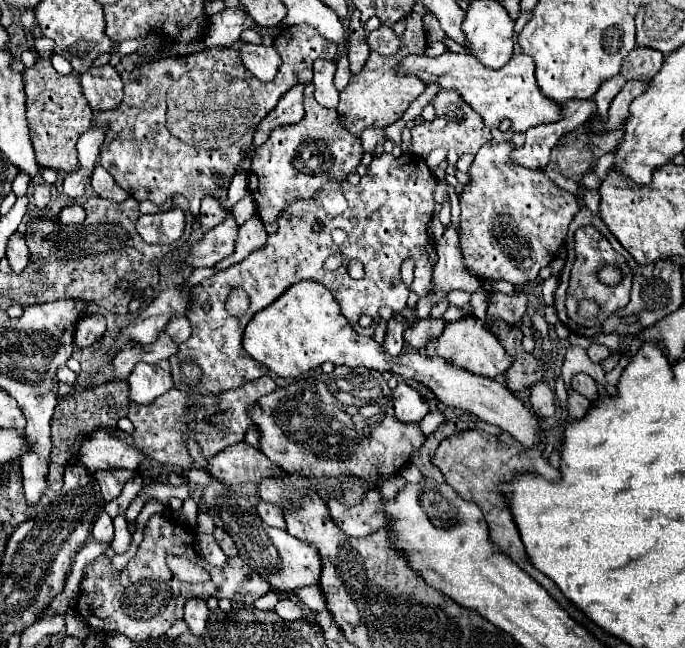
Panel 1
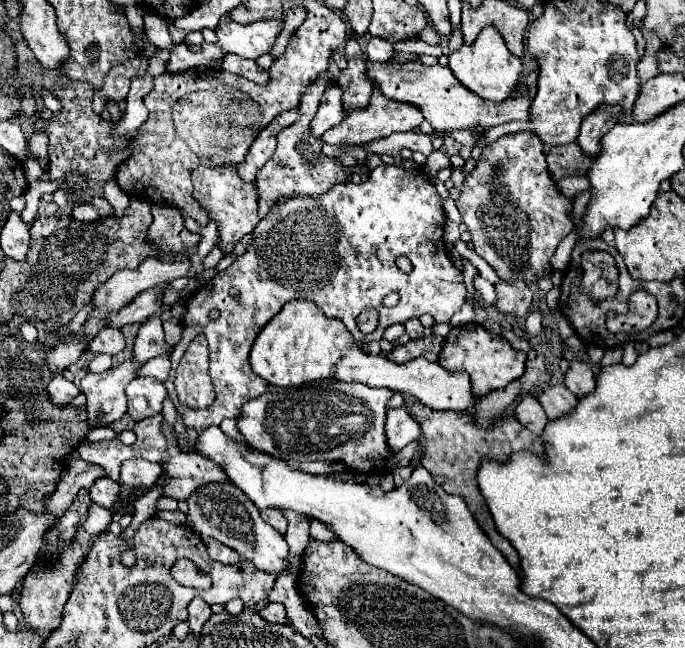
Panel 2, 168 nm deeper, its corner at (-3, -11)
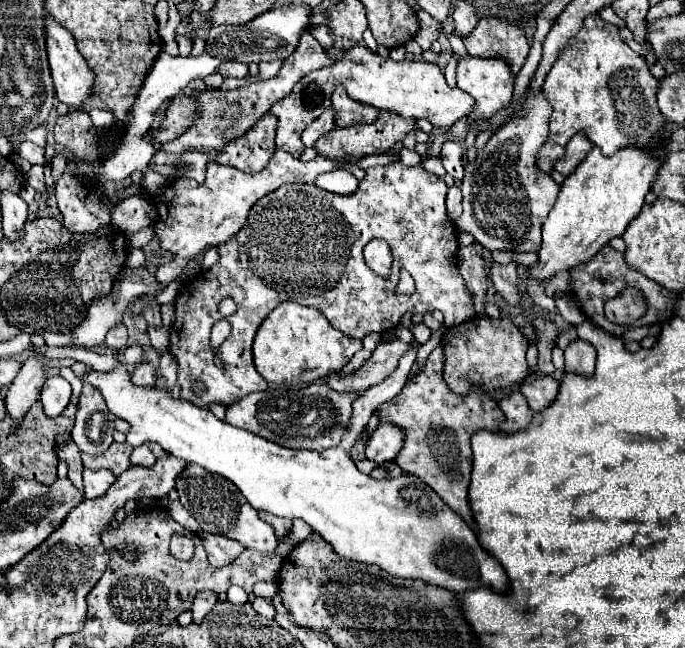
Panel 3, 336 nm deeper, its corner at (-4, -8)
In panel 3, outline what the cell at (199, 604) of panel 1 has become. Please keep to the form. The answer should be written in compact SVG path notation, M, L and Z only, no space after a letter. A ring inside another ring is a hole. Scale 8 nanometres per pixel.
M205 589L201 593L197 593L191 613L193 613L193 623L201 623L201 619L211 611L211 607L217 603L217 593Z

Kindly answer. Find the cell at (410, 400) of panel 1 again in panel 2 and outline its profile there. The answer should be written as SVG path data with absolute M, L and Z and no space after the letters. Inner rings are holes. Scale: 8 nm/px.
M402 404L398 408L388 410L388 420L386 420L386 438L388 446L398 452L410 442L420 438L420 424L416 424L414 416L408 412L408 406Z

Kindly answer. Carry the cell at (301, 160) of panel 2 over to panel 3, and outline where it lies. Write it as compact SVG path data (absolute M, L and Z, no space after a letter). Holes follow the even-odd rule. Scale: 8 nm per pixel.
M353 45L343 53L343 59L337 59L333 65L305 75L287 95L271 107L271 113L277 117L277 135L275 145L293 157L299 157L305 145L301 143L301 131L309 125L309 119L317 119L331 103L331 93L338 85L343 85L353 100L365 105L373 105L379 111L397 113L401 117L425 117L435 129L449 129L473 107L473 99L463 93L459 87L449 87L445 75L437 63L427 61L393 61L383 59L377 53L369 51L365 45Z

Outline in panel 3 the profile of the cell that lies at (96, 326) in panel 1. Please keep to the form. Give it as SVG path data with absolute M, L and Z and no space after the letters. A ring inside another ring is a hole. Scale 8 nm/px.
M117 323L113 329L109 329L105 337L105 345L111 351L123 351L127 347L127 329L123 323Z

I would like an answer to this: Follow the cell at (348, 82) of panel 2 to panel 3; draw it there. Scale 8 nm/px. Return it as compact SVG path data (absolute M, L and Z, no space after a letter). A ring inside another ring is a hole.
M335 87L333 91L333 109L335 109L335 127L373 123L379 117L379 111L375 107L353 101L343 87Z

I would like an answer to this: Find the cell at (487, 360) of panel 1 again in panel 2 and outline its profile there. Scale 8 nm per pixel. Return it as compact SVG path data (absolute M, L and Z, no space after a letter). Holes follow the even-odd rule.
M472 322L472 324L464 324L464 326L454 326L450 330L450 334L444 338L444 346L442 346L438 362L446 370L466 370L472 378L474 394L486 396L492 390L506 388L512 380L516 380L524 374L526 352L514 350L506 338L490 334L480 324Z

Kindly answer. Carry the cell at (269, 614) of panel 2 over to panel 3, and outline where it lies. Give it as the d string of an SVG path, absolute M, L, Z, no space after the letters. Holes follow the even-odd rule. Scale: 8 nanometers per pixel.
M255 597L253 599L253 609L263 615L265 619L273 619L275 617L275 607L273 607L273 601L271 599L263 599L263 597Z

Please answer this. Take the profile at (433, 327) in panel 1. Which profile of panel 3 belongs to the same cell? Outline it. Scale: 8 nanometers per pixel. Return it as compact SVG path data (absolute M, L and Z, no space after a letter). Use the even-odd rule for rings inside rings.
M399 339L395 341L385 341L379 343L377 349L373 351L371 359L365 361L357 371L351 375L341 375L339 371L333 371L327 375L327 385L331 389L337 389L341 393L349 391L365 391L373 385L379 385L387 375L393 373L397 367L399 357L409 349L409 343L403 343Z

